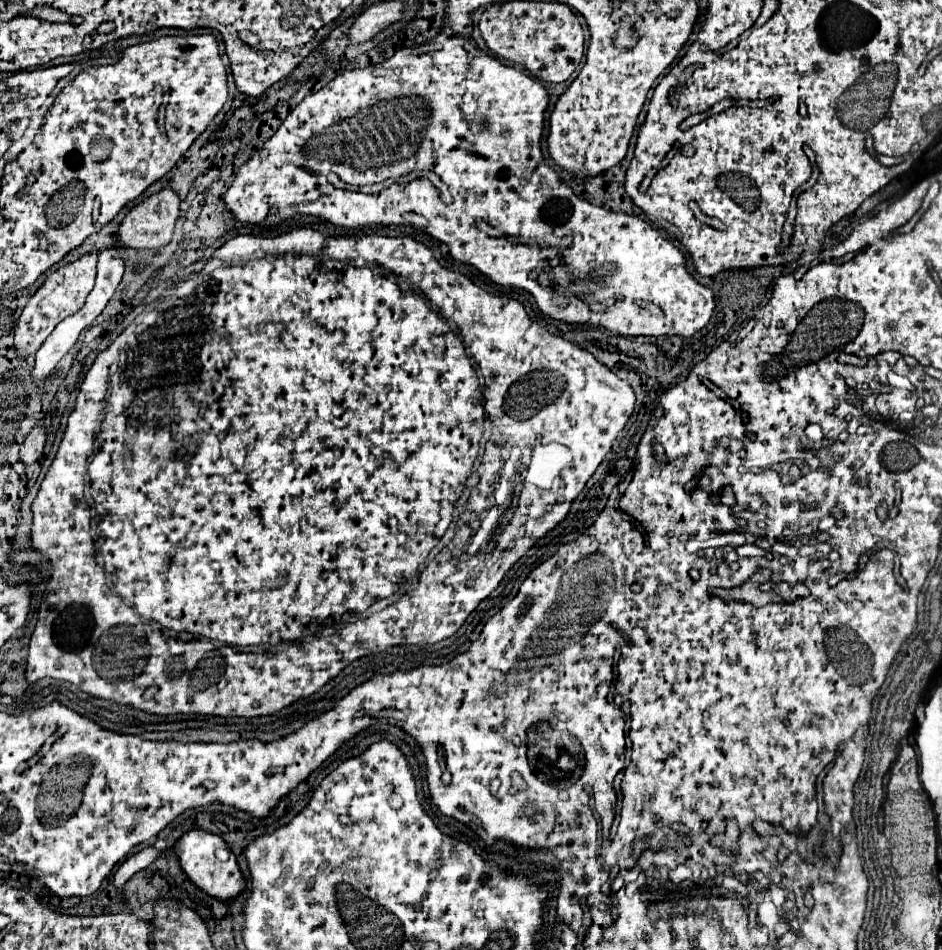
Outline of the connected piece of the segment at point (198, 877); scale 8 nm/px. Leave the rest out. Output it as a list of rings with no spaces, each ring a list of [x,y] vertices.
[[[192,829],[182,835],[182,839],[174,847],[174,853],[178,855],[180,865],[192,883],[196,883],[202,891],[206,891],[208,895],[212,895],[220,901],[230,901],[230,899],[236,899],[246,889],[246,877],[242,875],[238,861],[218,859],[218,855],[216,855],[218,849],[228,849],[228,845],[222,837],[200,831],[200,829]]]

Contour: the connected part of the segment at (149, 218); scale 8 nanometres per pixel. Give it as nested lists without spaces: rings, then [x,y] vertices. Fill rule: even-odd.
[[[162,189],[154,195],[150,195],[148,199],[144,199],[142,203],[138,203],[136,207],[132,207],[124,221],[120,223],[120,229],[116,233],[116,239],[120,243],[126,243],[126,247],[132,249],[158,249],[170,243],[172,233],[174,233],[174,225],[180,217],[180,203],[182,199],[178,197],[178,193],[174,189]]]

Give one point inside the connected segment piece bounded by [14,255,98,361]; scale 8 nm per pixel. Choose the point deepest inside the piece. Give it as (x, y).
(63, 293)

